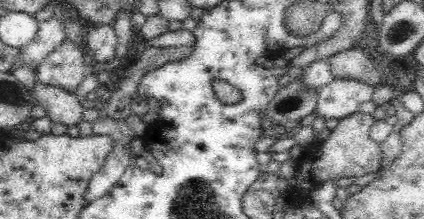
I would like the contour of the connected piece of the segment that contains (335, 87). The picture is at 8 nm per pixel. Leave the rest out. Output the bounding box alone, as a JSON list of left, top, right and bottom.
[316,78,376,119]

